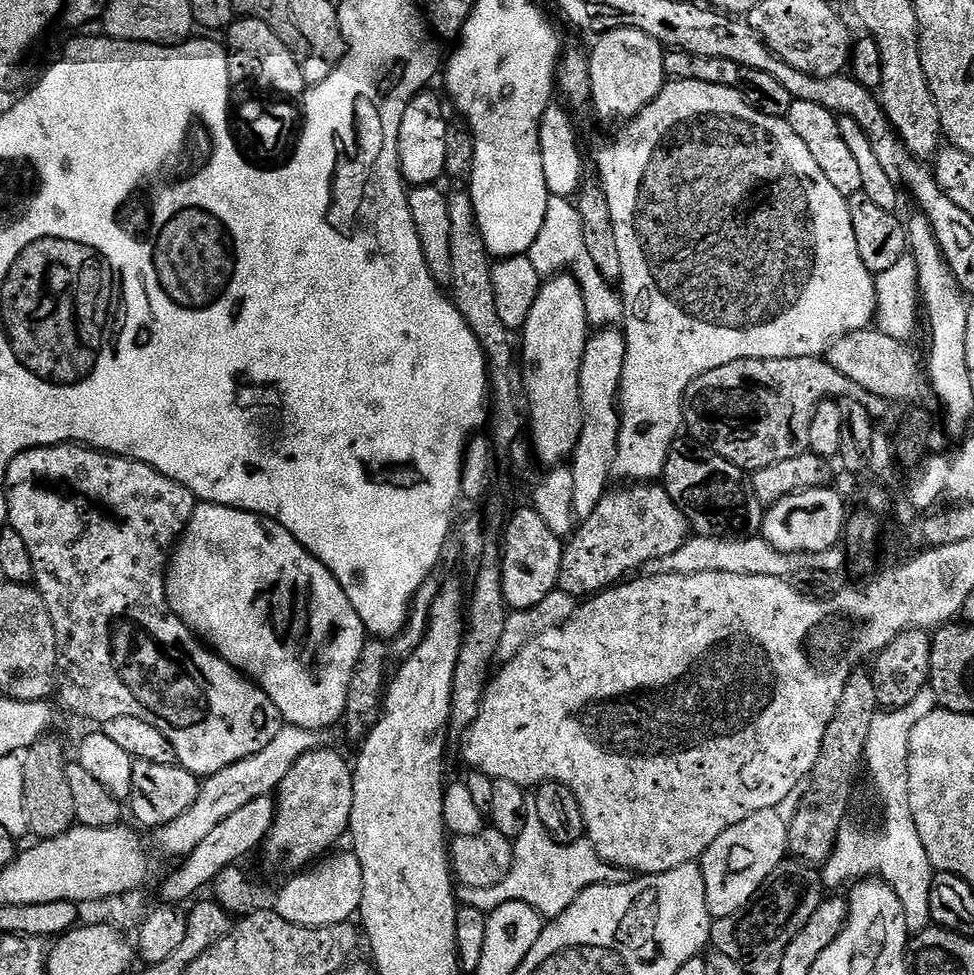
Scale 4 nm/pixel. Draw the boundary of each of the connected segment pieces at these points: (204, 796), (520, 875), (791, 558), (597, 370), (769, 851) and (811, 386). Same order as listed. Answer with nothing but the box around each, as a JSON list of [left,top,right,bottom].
[[154,726,322,858],[458,806,630,918],[642,535,846,580],[570,327,626,521],[699,808,788,920],[683,356,861,474]]

